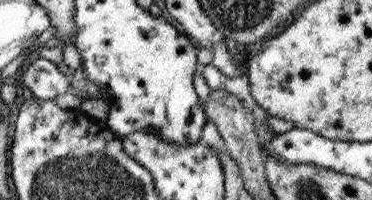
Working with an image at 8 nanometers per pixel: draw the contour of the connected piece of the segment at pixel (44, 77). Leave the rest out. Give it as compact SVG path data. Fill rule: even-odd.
M34 57L27 67L23 67L18 78L32 96L41 100L54 100L56 95L72 89L70 79L66 79L52 61L44 58Z

